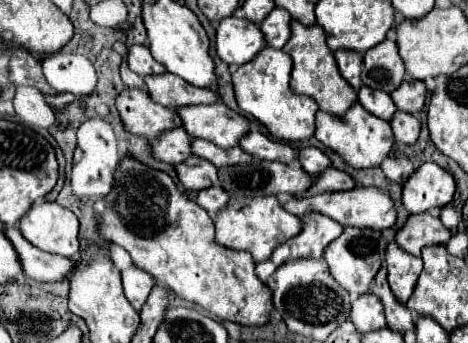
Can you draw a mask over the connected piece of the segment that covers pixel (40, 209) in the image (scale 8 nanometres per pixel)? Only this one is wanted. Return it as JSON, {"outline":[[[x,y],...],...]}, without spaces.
{"outline":[[[35,203],[21,219],[19,229],[23,237],[41,251],[61,257],[73,257],[79,251],[79,221],[73,211],[57,203]]]}

